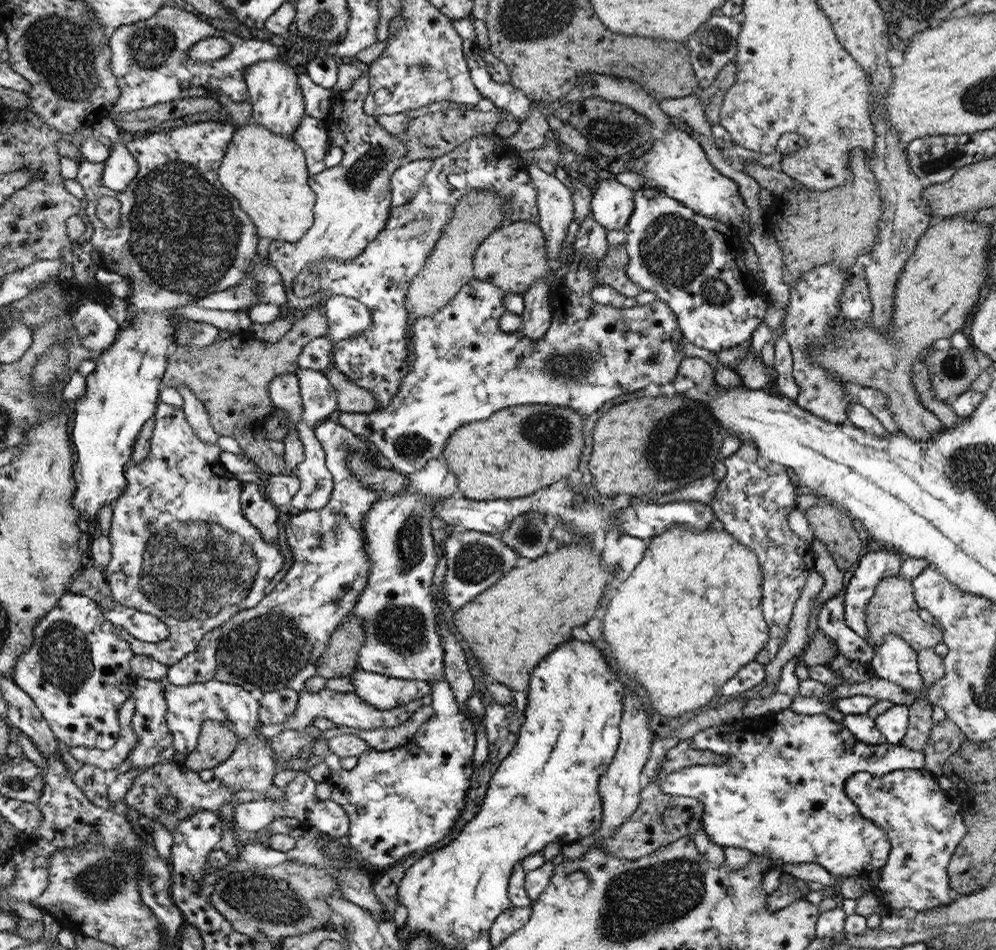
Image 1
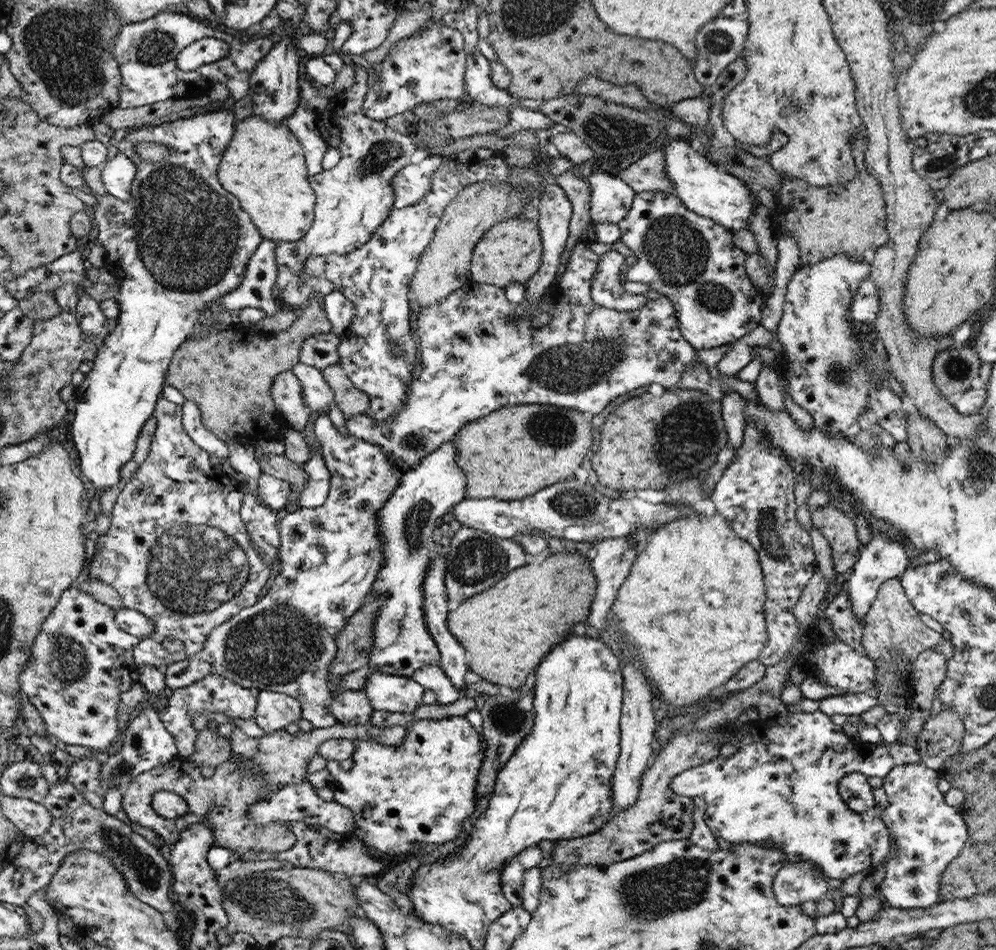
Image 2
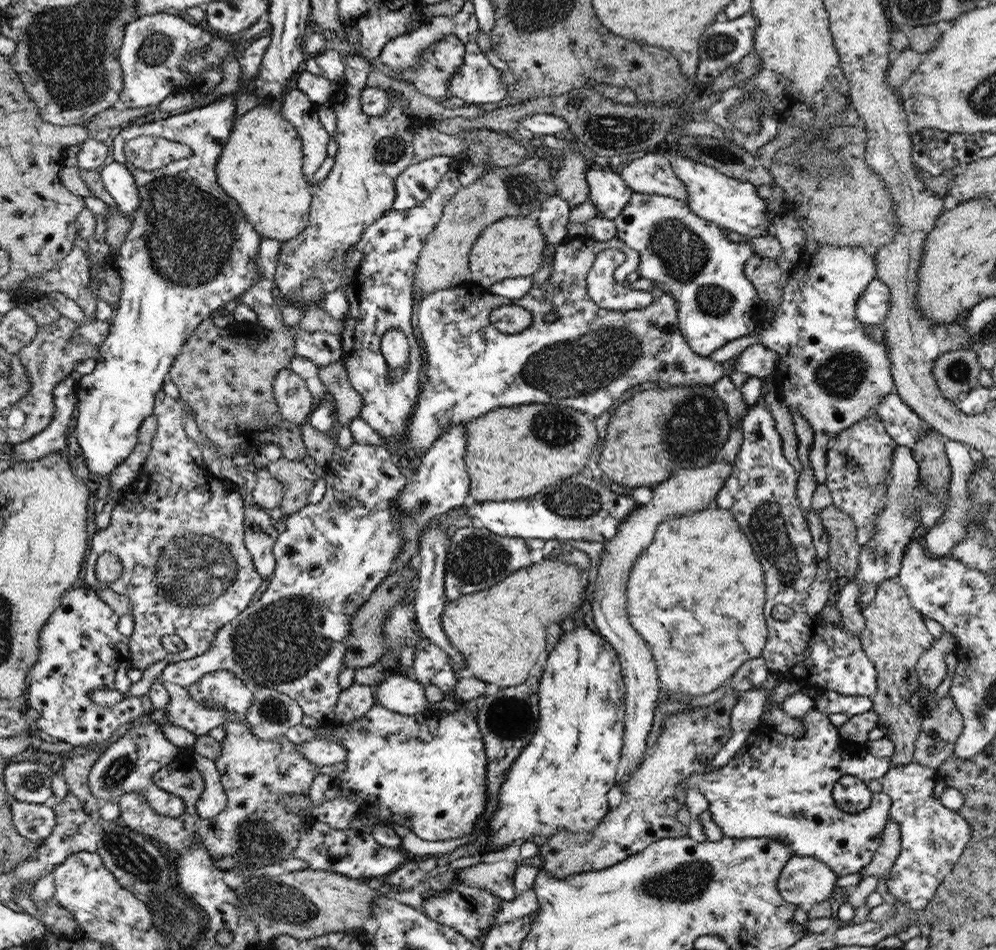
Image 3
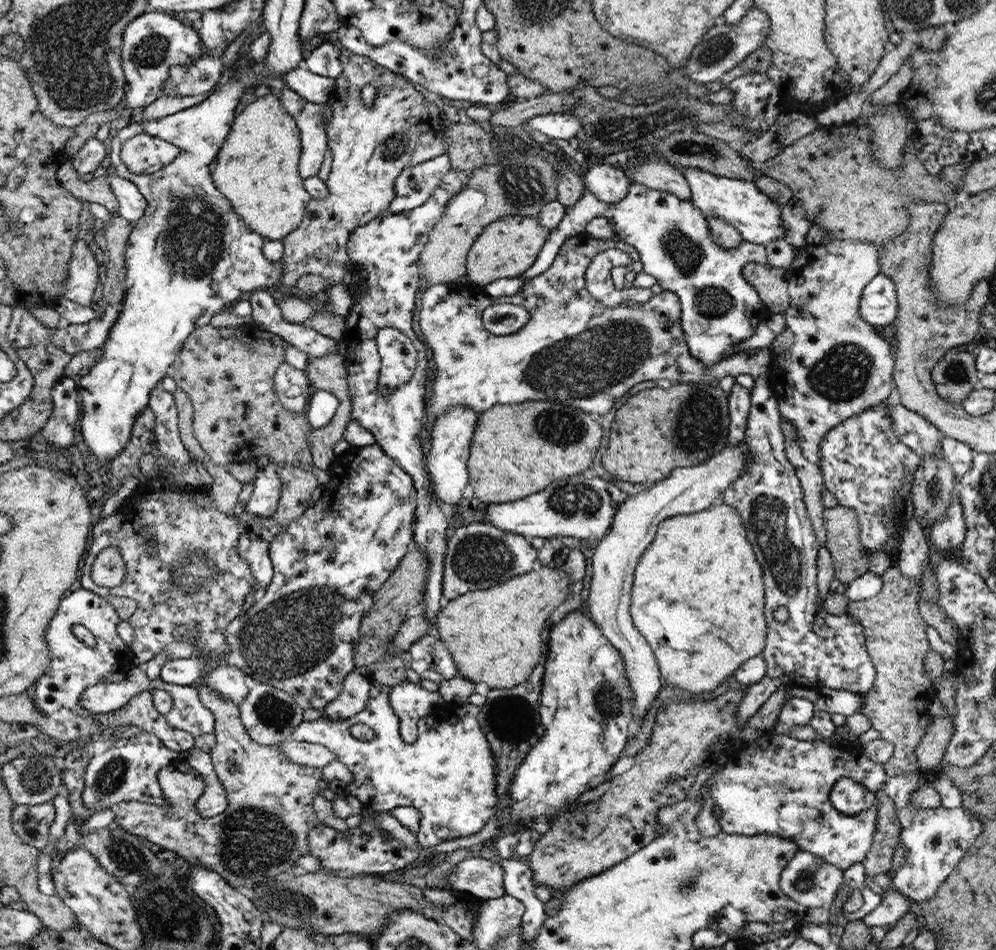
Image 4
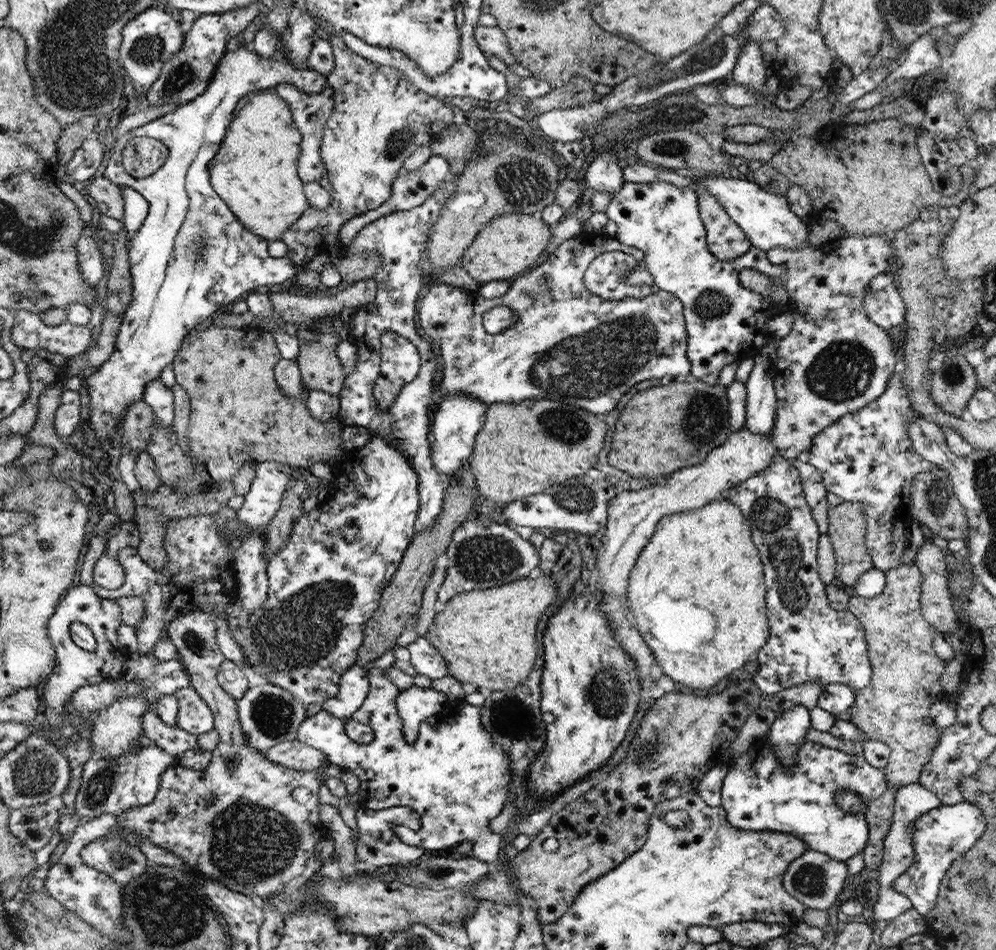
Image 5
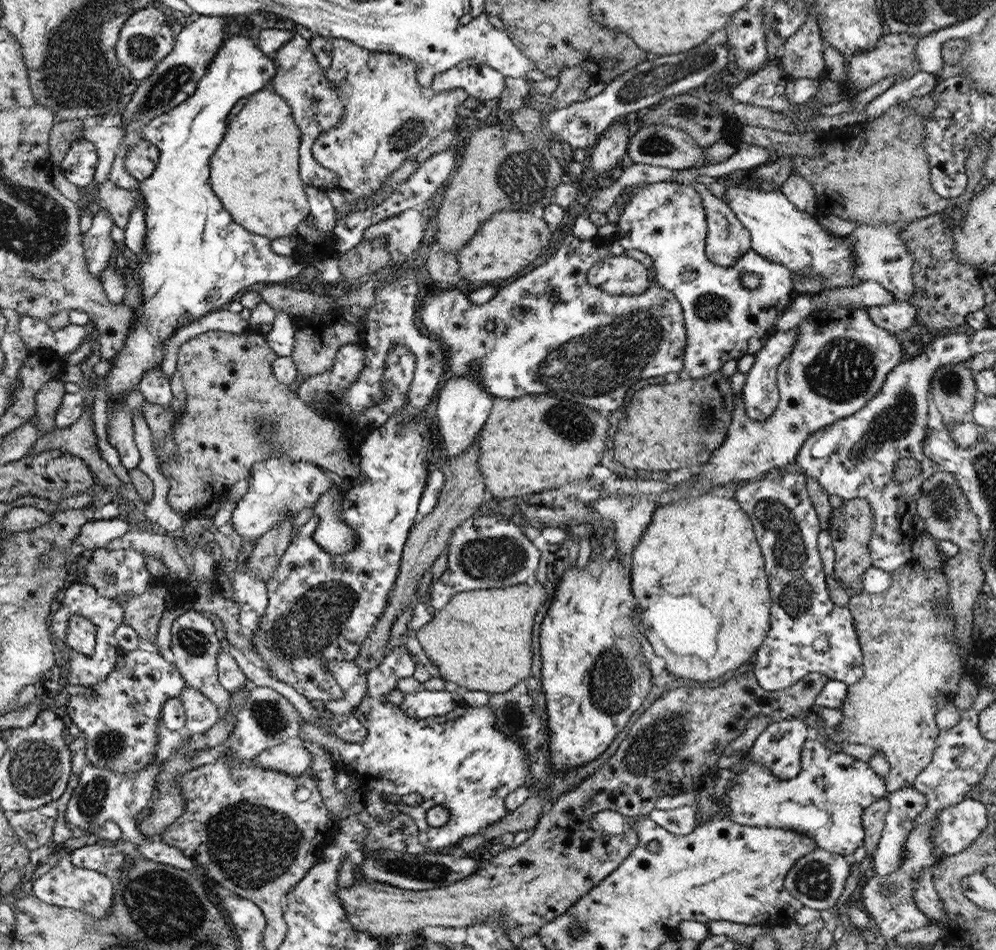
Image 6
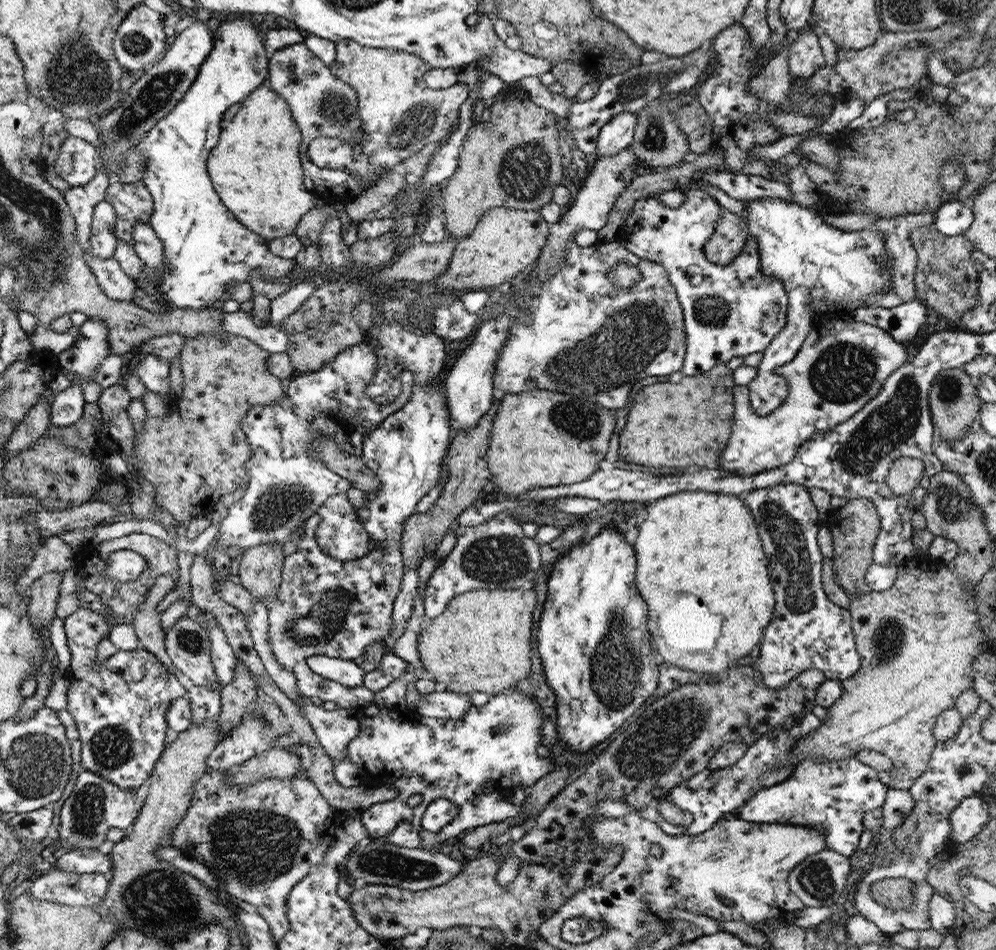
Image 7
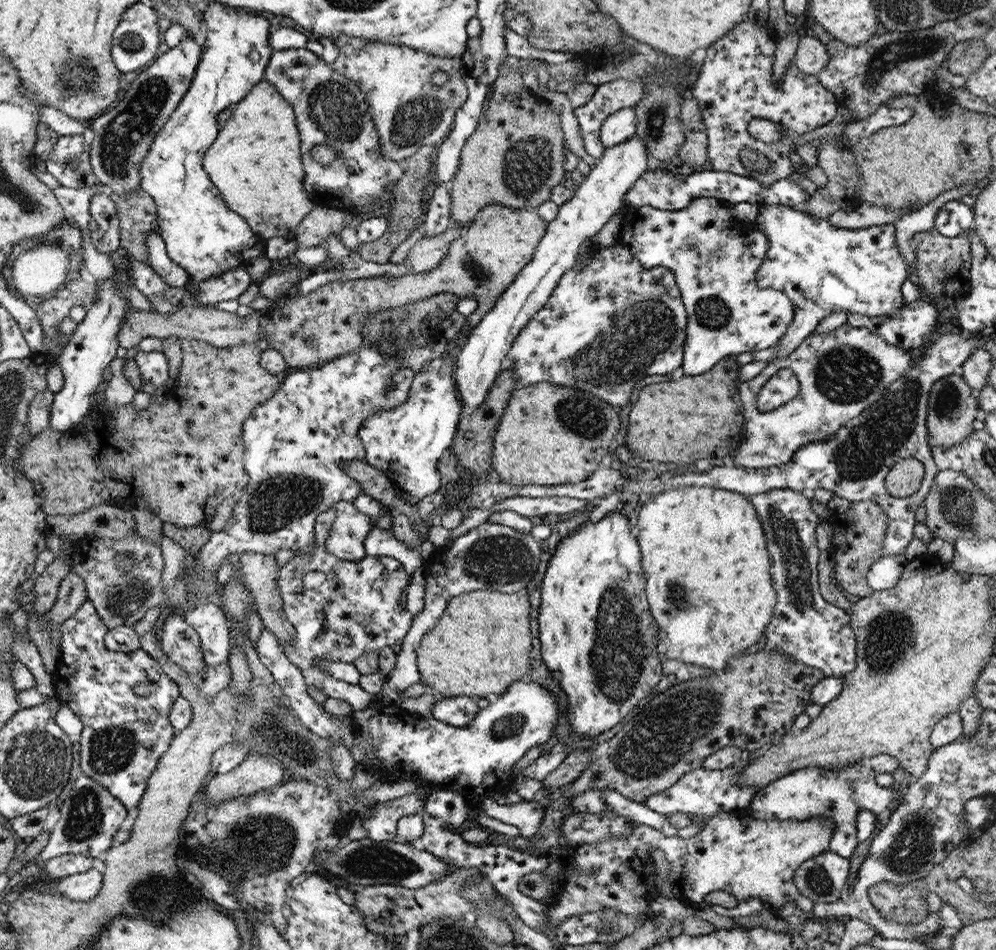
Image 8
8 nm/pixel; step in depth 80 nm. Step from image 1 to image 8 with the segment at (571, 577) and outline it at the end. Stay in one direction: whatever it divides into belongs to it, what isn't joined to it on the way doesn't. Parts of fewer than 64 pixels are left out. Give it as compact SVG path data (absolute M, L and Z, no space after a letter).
M476 590L470 593L465 593L454 597L450 600L449 605L446 608L445 615L438 622L438 625L430 630L430 633L422 638L421 644L417 647L417 664L418 671L421 672L421 680L426 686L430 686L433 689L435 695L441 696L460 696L460 697L495 697L504 694L513 682L520 681L528 677L530 672L530 648L532 648L532 638L530 638L530 602L529 596L526 592L522 594L498 592L496 590Z

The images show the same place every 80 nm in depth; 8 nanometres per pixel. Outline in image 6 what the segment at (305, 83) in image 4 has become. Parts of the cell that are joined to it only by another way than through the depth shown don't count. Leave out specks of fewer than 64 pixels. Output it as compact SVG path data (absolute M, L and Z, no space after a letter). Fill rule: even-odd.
M230 34L228 40L224 40L224 46L216 54L212 64L208 66L207 73L199 82L193 96L164 115L154 118L146 127L126 133L125 140L119 146L109 170L108 180L119 188L140 190L140 194L145 198L147 235L143 244L146 251L135 257L130 267L131 273L142 288L143 300L141 306L135 308L139 318L131 328L124 348L112 359L114 367L108 375L106 390L110 404L124 401L140 386L145 374L164 361L165 342L182 327L182 323L194 322L218 310L248 286L254 286L258 282L277 284L306 271L304 264L298 261L296 256L274 254L270 249L271 239L246 230L241 223L233 219L231 212L213 192L209 176L210 158L224 141L229 124L226 118L234 108L234 104L240 98L258 93L276 76L276 64L268 60L268 55L254 43L252 38L241 34ZM140 140L150 142L160 151L160 160L153 173L143 182L136 181L130 176L125 165L128 151Z

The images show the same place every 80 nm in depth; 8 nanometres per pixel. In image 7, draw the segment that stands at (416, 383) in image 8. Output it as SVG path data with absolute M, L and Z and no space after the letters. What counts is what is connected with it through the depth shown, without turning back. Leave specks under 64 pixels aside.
M435 374L428 387L413 385L410 400L396 412L390 413L363 438L361 458L366 466L381 478L382 484L379 490L351 495L351 501L365 529L369 532L370 541L376 542L376 550L373 546L368 555L346 561L339 561L325 554L316 538L316 529L323 521L317 513L305 522L297 549L285 557L278 595L276 599L270 600L267 606L268 640L271 642L276 660L284 668L292 670L292 674L297 678L298 690L308 699L317 696L323 701L335 702L340 708L350 709L352 712L371 704L374 700L374 694L364 686L353 689L318 675L309 667L309 658L322 654L329 658L354 661L362 657L373 642L385 641L390 635L394 624L392 622L394 602L401 593L406 572L401 553L401 534L405 520L417 513L417 504L421 498L439 484L441 477L445 477L443 463L451 444L451 422L447 407L449 401L446 400L444 388L441 387L445 384L445 380L440 380L438 376L439 374Z

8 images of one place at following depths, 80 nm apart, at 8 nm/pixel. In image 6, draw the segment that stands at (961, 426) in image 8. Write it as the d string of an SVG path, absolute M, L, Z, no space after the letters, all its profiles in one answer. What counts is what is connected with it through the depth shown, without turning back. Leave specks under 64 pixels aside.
M964 362L946 364L936 370L931 378L931 392L932 400L938 412L942 414L943 424L947 430L948 427L963 422L964 416L972 412L979 394L973 372L964 365Z

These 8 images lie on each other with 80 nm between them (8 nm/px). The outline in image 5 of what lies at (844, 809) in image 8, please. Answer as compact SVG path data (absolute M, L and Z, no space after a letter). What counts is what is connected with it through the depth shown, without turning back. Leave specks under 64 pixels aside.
M761 740L750 747L742 756L729 763L729 769L721 787L722 806L727 814L727 821L740 830L782 831L796 835L806 842L807 847L845 862L854 854L863 852L864 844L869 840L869 825L862 812L846 811L838 804L838 790L847 788L861 796L861 800L872 801L882 796L888 788L888 779L884 768L874 768L868 764L865 756L855 753L846 754L818 742L804 742L797 752L797 763L793 768L785 768L770 743Z

